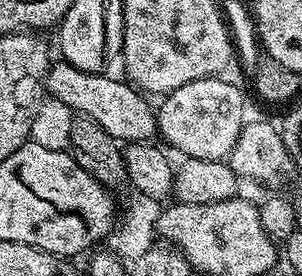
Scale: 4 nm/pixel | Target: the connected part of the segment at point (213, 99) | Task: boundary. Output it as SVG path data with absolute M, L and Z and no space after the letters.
M208 76L204 80L186 82L186 86L178 86L178 90L167 93L161 99L164 101L161 102L160 108L158 104L155 109L159 139L164 139L163 143L169 149L177 148L181 157L190 160L224 160L231 157L238 142L238 134L246 123L246 115L244 116L244 96L240 93L239 86L224 79Z

